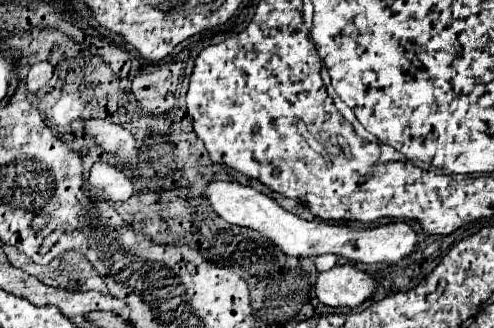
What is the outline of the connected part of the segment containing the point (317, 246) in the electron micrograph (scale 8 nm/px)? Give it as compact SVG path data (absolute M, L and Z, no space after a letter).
M212 182L206 190L206 198L210 200L214 212L230 224L246 226L268 240L272 240L284 254L288 256L320 256L320 254L336 254L350 262L364 264L394 264L408 256L416 248L416 232L406 222L390 222L378 226L338 226L326 224L322 220L302 220L296 214L290 214L282 206L278 206L270 196L242 186L238 182Z

